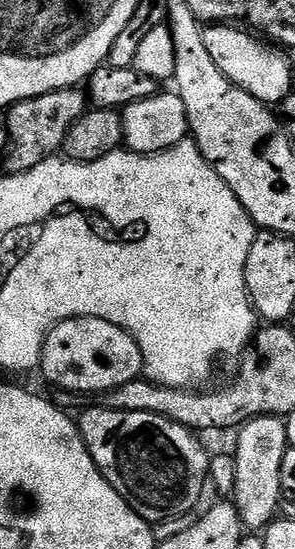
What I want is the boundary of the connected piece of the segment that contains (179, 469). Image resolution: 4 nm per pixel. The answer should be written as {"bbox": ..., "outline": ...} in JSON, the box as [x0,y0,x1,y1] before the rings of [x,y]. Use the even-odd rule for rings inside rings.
{"bbox":[79,407,210,521],"outline":[[[98,407],[87,410],[79,417],[79,428],[97,470],[145,521],[169,521],[172,517],[181,517],[184,513],[191,512],[200,503],[201,492],[207,489],[210,454],[205,453],[204,447],[201,446],[201,441],[197,438],[200,436],[186,425],[168,421],[167,418],[154,413]]]}

